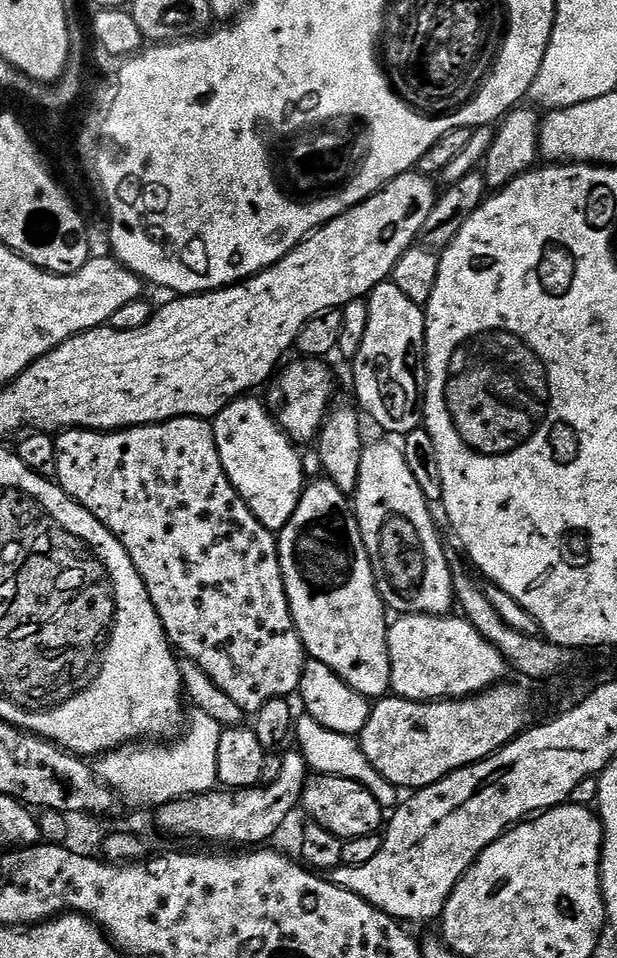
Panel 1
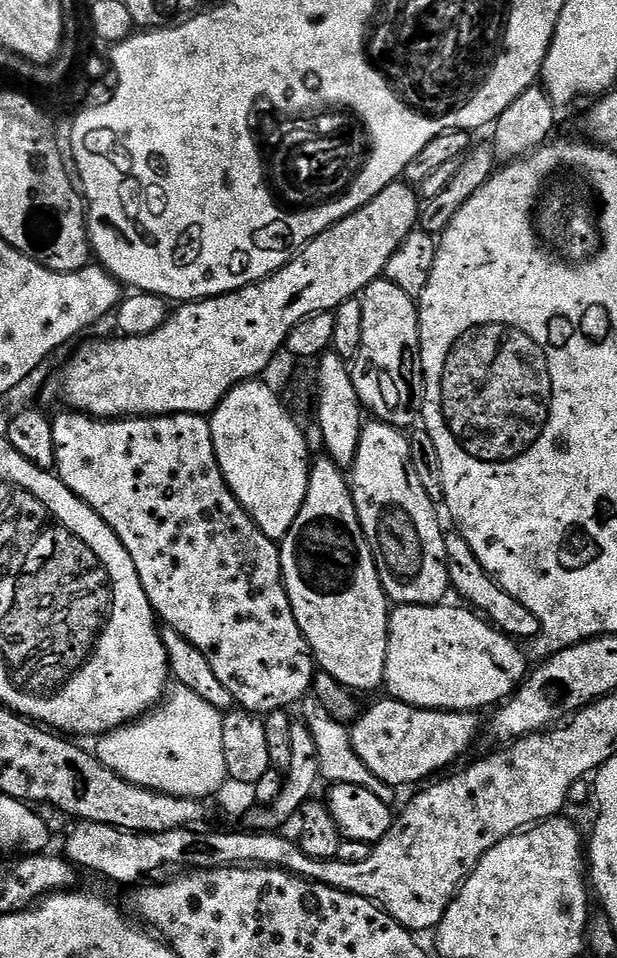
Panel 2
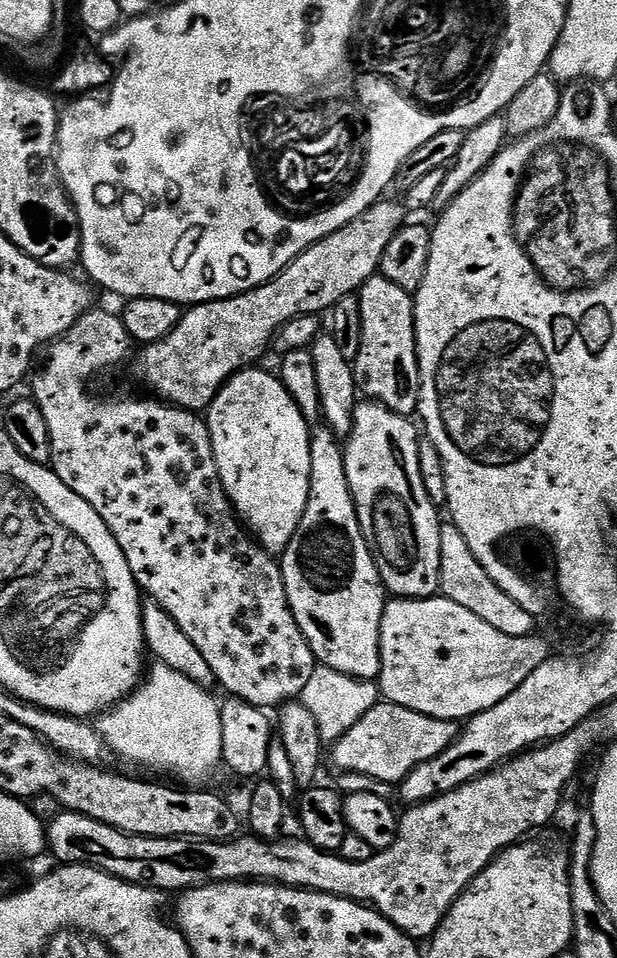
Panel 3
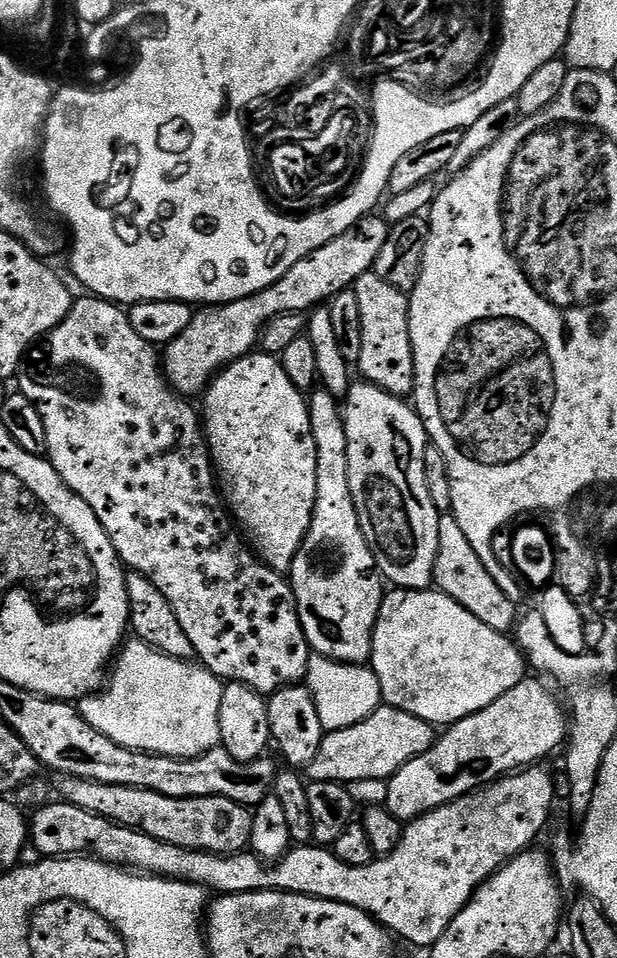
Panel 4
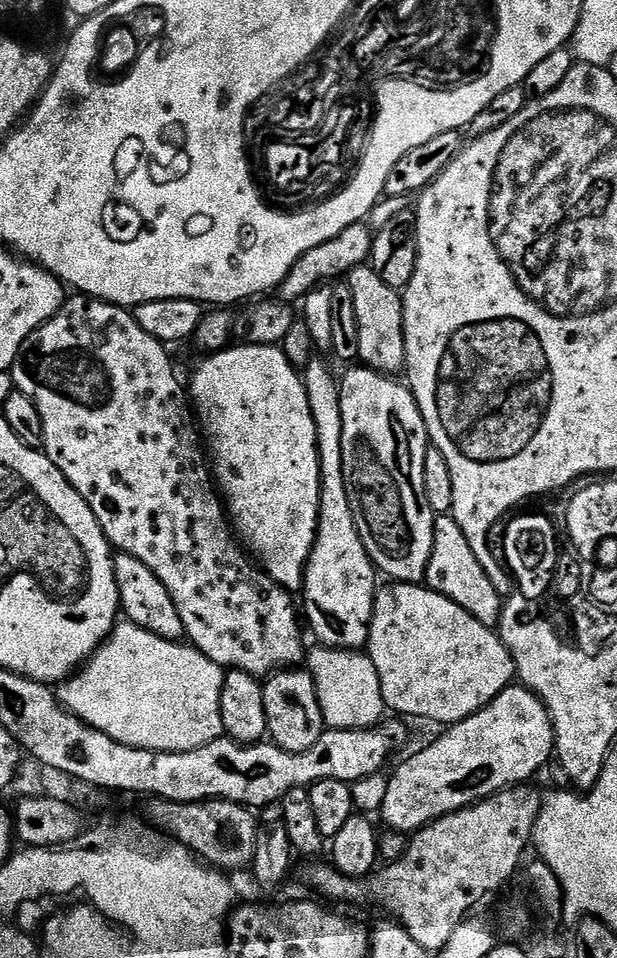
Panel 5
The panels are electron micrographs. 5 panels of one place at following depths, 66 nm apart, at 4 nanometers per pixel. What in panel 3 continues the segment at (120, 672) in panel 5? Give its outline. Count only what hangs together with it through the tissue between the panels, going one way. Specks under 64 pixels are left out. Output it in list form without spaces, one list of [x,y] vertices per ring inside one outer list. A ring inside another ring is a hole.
[[[156,680],[141,683],[119,707],[103,713],[94,727],[104,737],[107,747],[140,764],[173,764],[176,768],[183,764],[188,768],[219,765],[224,755],[218,700],[209,689],[189,680],[175,683],[159,684]]]

